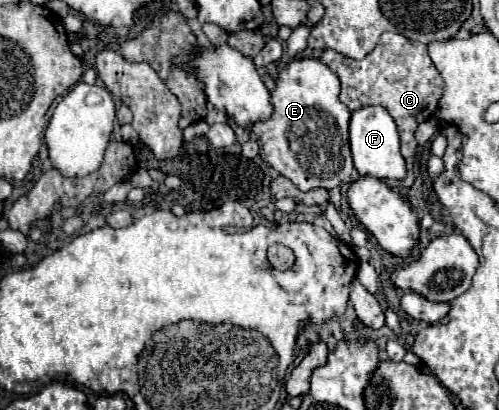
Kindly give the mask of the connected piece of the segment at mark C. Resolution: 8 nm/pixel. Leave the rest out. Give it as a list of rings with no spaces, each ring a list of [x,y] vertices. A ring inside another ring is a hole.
[[[384,32],[378,46],[362,60],[352,60],[334,50],[324,50],[320,60],[332,72],[338,74],[342,82],[340,100],[352,112],[364,106],[374,106],[374,104],[384,106],[398,126],[400,142],[402,142],[402,156],[404,158],[414,156],[418,148],[414,132],[420,122],[428,120],[436,112],[438,100],[442,96],[442,88],[444,88],[440,72],[436,70],[434,62],[428,56],[428,46],[422,42],[414,42],[396,32]],[[424,78],[430,78],[430,80],[424,80]]]

